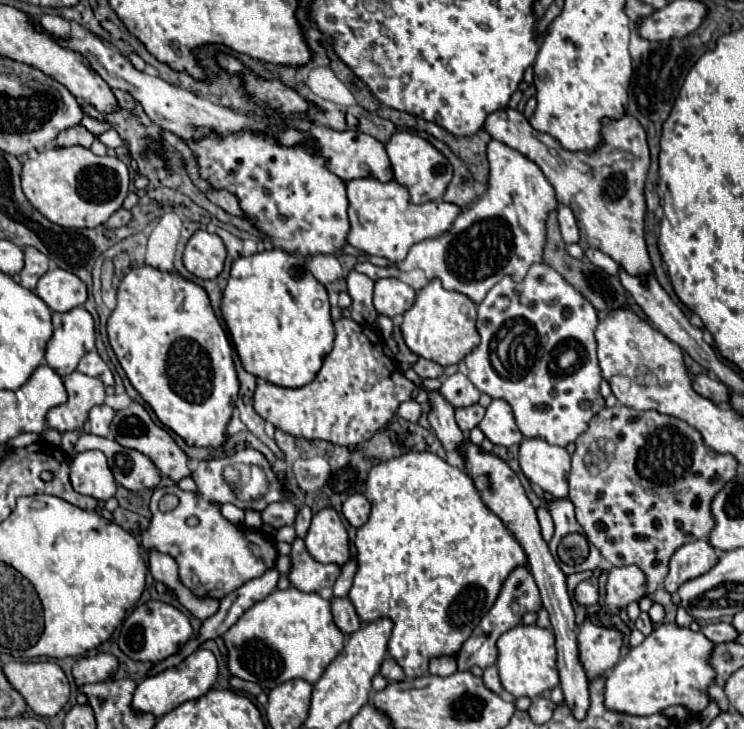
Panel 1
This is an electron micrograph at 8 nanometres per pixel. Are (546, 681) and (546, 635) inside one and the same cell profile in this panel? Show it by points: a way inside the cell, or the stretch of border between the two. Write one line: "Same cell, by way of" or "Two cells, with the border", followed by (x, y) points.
Same cell, by way of (542, 658)

